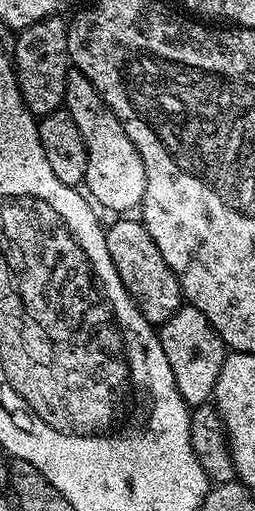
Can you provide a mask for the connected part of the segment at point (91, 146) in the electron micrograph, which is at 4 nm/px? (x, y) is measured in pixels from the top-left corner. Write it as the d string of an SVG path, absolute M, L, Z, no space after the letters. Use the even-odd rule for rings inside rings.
M69 70L65 81L65 97L63 110L74 117L78 124L78 133L82 133L82 141L86 145L86 177L83 186L109 212L128 213L139 208L144 200L144 166L138 149L130 141L126 129L120 124L120 119L108 108L106 101L94 89L94 85L81 71Z

